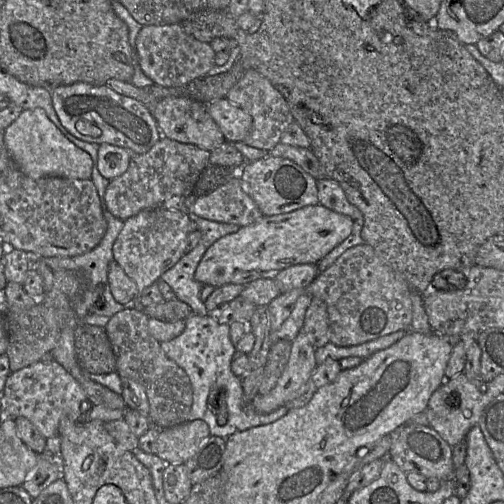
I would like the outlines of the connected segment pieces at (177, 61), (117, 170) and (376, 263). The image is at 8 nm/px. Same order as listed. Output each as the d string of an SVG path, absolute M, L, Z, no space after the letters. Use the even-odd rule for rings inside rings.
M180 24L142 26L137 35L135 50L143 73L158 86L186 85L204 77L215 66L216 52L209 43L189 36Z
M106 143L100 144L98 148L98 170L104 178L112 180L122 175L138 156L139 154L129 148Z
M366 243L347 249L307 287L292 289L274 298L267 306L271 331L281 327L302 294L310 294L326 303L329 339L336 346L356 346L397 331L410 331L413 316L411 287Z

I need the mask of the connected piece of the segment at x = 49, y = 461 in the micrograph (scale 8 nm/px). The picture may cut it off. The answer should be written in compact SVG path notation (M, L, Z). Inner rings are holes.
M48 450L37 454L37 464L22 484L32 498L39 496L44 489L63 475L63 460L60 454L53 454Z

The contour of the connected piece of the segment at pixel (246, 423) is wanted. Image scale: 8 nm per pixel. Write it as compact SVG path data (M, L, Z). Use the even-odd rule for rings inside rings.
M192 314L184 321L184 331L176 338L160 345L166 356L180 366L190 379L193 403L187 421L203 420L209 426L210 435L227 440L236 432L270 424L287 414L290 409L284 405L271 413L261 414L251 404L245 403L242 378L231 371L231 361L236 347L231 341L228 324L220 324L211 315ZM215 398L222 398L223 405L216 406Z

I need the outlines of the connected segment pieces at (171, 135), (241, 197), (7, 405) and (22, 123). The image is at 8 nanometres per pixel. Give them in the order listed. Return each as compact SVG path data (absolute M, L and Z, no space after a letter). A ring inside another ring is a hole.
M166 97L153 103L151 114L156 120L162 137L181 143L192 144L212 151L226 140L209 114L207 104L186 97Z
M237 177L198 197L188 207L188 212L207 220L235 224L239 227L253 224L264 217L257 204L244 190L241 178Z
M55 360L52 362L36 362L18 371L10 373L7 377L5 387L1 393L4 417L25 417L30 420L39 432L46 438L58 435L59 423L63 418L72 420L84 420L87 412L93 404L87 399L87 395L81 385L73 376Z
M44 109L23 110L4 131L5 146L15 165L26 176L39 179L49 176L91 179L91 156L73 144L48 118Z

